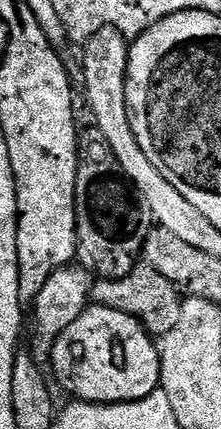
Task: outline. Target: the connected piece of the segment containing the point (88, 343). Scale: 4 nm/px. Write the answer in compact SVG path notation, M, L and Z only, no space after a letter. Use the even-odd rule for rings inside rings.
M91 304L60 336L53 338L50 349L50 365L54 368L53 380L67 389L71 398L91 401L97 405L115 405L121 401L139 401L159 389L161 379L161 355L155 338L132 315L116 311L112 307Z

